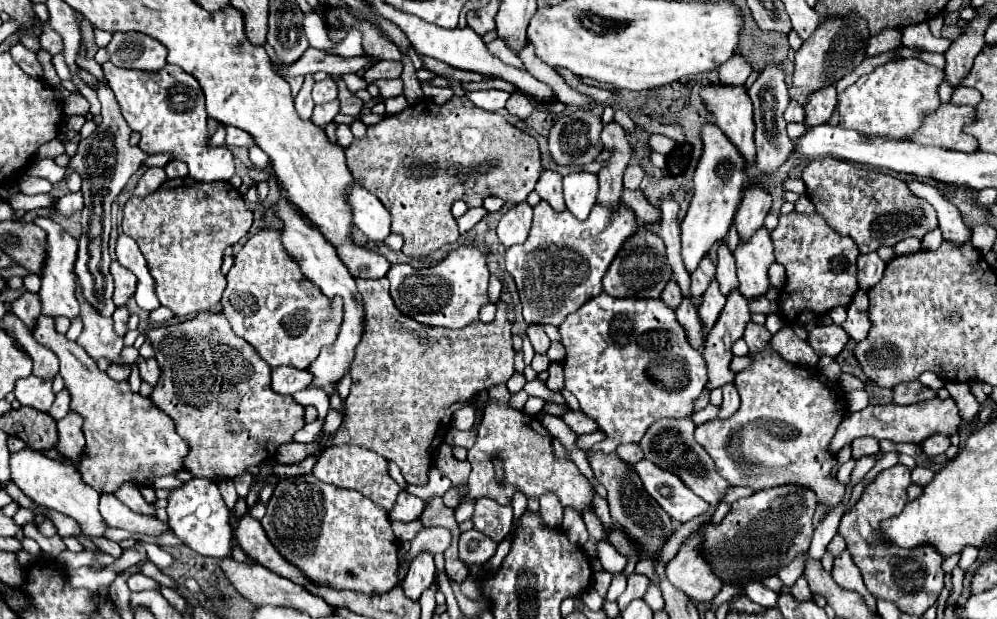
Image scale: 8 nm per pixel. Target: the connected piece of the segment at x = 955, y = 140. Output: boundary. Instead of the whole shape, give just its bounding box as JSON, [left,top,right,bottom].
[909,103,977,151]

